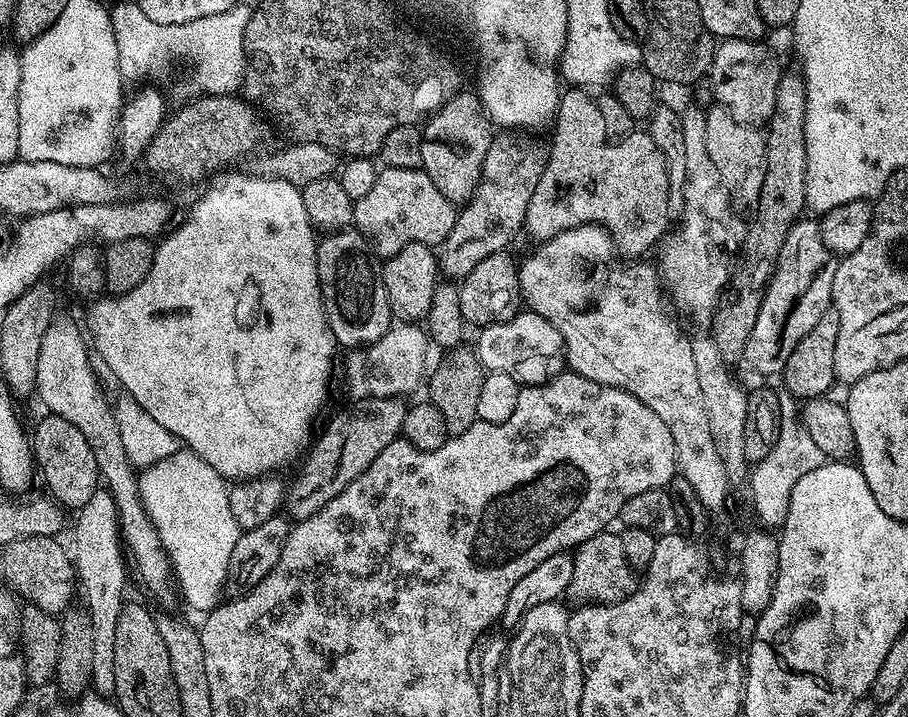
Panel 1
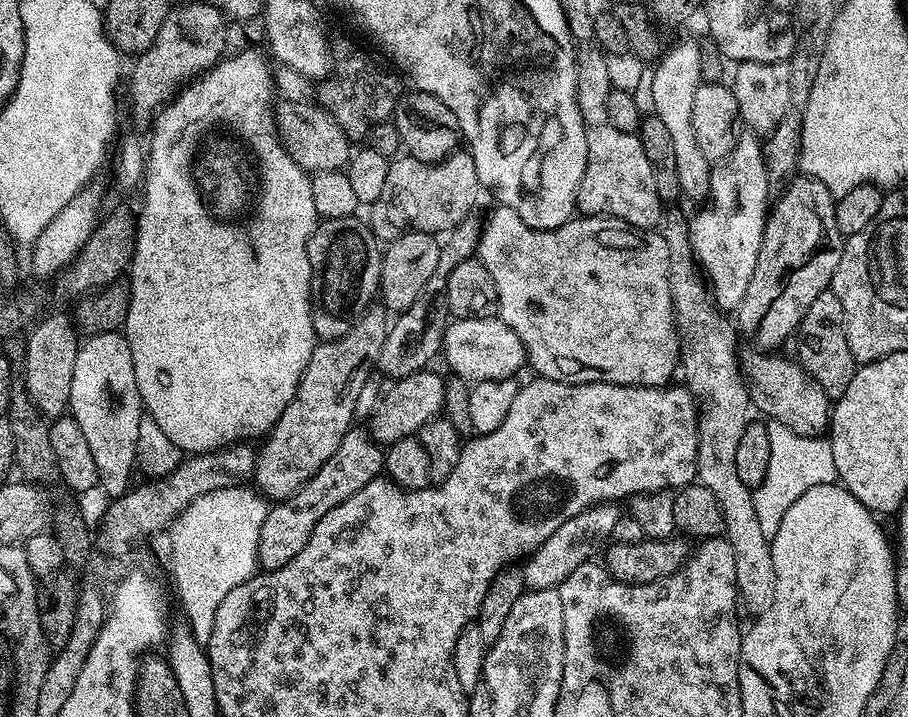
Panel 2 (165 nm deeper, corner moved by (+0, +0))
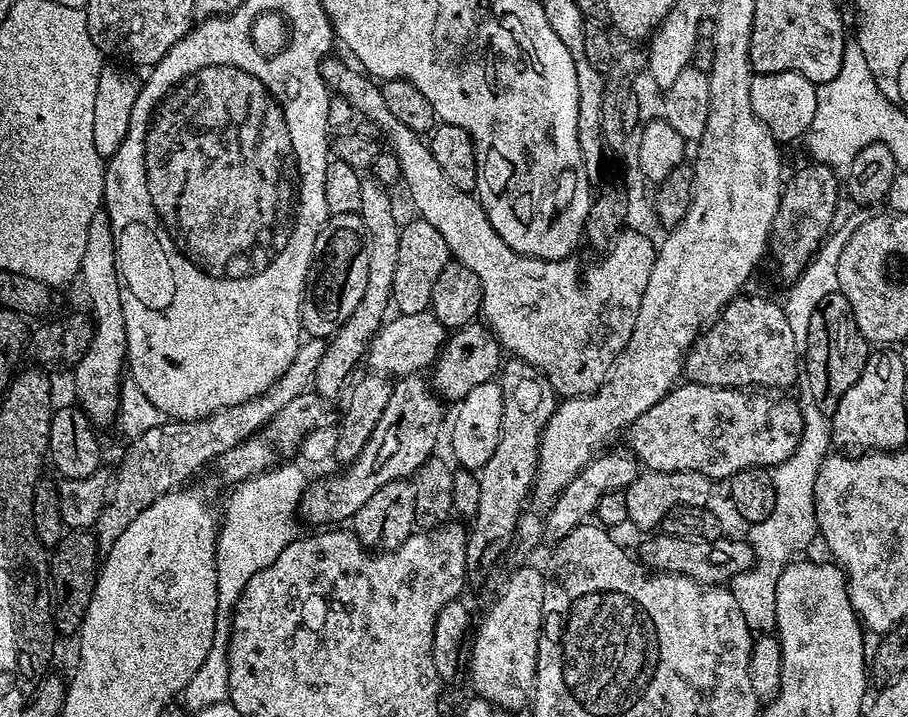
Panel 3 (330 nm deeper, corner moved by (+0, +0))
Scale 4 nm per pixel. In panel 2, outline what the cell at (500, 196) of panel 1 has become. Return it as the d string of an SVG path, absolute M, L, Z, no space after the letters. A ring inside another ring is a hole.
M469 218L461 222L457 228L447 233L446 243L441 247L440 257L438 258L438 270L430 282L426 282L426 290L405 312L399 313L391 321L388 329L388 337L380 351L378 368L381 368L386 375L391 378L409 376L415 372L425 371L432 359L439 357L442 352L444 342L444 332L450 323L450 313L442 299L444 287L448 281L450 270L458 266L458 262L466 262L473 259L480 243L481 225L475 224L475 219Z

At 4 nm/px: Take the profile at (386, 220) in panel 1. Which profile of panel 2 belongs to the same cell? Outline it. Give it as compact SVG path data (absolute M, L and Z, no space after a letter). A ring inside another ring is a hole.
M457 150L437 164L427 164L404 154L391 161L390 171L386 173L386 183L382 185L382 194L378 194L376 201L370 205L370 227L380 242L397 240L404 232L447 234L473 215L472 207L479 202L480 192L482 193L482 185L478 178L478 166L474 166L471 152Z

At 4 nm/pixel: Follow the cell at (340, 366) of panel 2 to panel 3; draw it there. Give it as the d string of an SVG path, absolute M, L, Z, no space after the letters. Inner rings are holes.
M362 179L362 202L358 215L366 226L368 249L370 250L370 267L366 269L366 294L362 294L362 302L358 302L358 306L354 306L354 314L350 314L350 318L346 318L346 322L337 330L335 336L327 341L322 354L322 362L318 362L314 388L321 396L327 398L335 398L334 396L338 395L340 391L342 391L341 393L345 391L346 385L349 383L348 375L355 370L359 360L361 363L365 359L368 341L376 337L377 330L380 329L390 312L402 224L401 221L396 221L396 216L392 213L392 200L388 197L388 192L389 189L385 185L377 183L376 180Z

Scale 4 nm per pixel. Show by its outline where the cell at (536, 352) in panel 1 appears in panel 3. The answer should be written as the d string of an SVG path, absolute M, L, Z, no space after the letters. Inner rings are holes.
M430 310L405 316L396 314L385 319L377 330L376 337L368 341L366 364L372 367L369 369L373 373L383 374L389 378L420 374L435 365L445 339L446 330L442 322L438 322L438 318Z

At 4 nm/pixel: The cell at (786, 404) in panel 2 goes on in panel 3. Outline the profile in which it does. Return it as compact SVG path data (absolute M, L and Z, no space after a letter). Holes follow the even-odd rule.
M741 294L697 336L684 357L683 375L691 383L715 388L788 390L802 368L795 350L793 331L779 303L764 296Z

